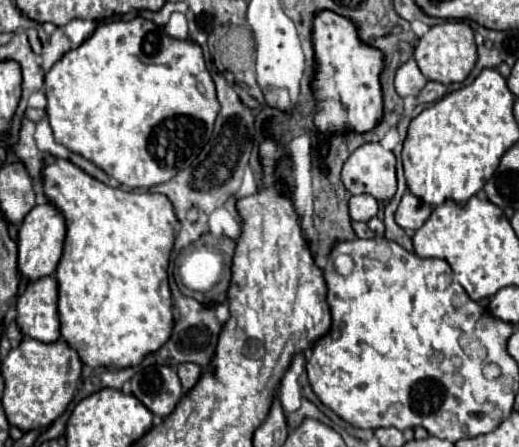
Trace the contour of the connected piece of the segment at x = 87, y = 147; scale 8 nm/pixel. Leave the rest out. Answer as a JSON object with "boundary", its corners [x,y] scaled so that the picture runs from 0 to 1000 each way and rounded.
{"boundary":[[[274,38],[193,56],[177,83],[150,110],[131,114],[89,163],[85,208],[92,217],[89,257],[108,320],[173,356],[247,423],[289,423],[328,405],[343,387],[347,365],[351,378],[366,374],[401,320],[412,266],[424,248],[385,101],[331,87],[308,56]]]}

